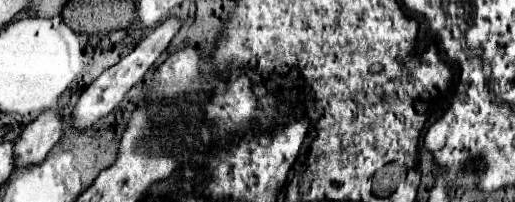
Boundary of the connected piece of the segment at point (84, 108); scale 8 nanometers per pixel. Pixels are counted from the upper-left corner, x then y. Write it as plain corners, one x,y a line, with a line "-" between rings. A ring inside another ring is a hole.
168,17
166,21
162,21
162,25
158,25
154,31
150,31
142,41
138,41
138,45
126,57
122,57
116,65
112,65
108,71
104,71
90,87
86,87
84,93
80,95
74,111
72,111
74,127
88,129
98,119
106,117
124,99
124,95
146,75
146,71
154,65
154,61
168,49
172,37
180,31
180,27
182,27
182,21
178,17

